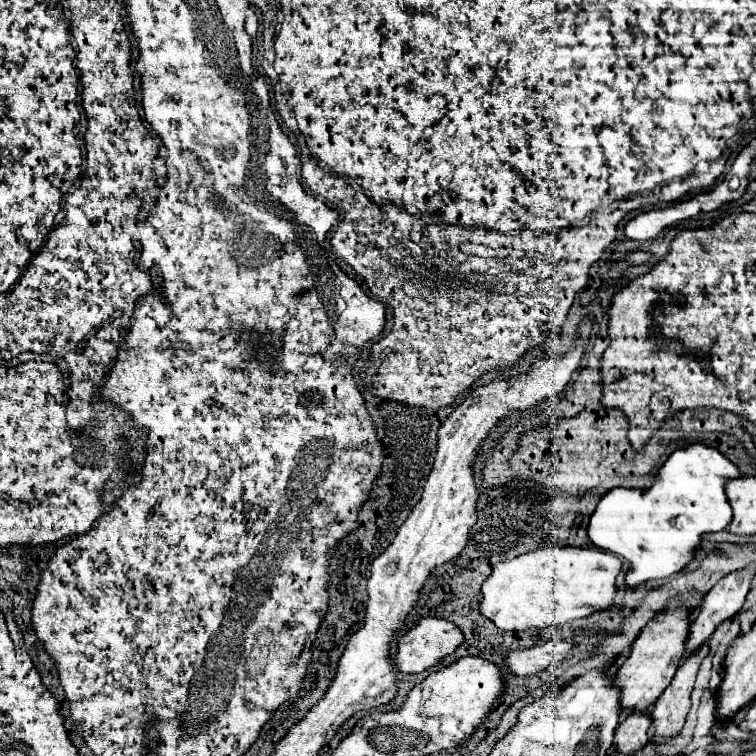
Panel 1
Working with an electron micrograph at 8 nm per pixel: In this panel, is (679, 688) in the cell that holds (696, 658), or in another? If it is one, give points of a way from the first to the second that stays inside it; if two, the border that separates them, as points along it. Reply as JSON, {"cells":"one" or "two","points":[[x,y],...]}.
{"cells":"one","points":[[687,673]]}

